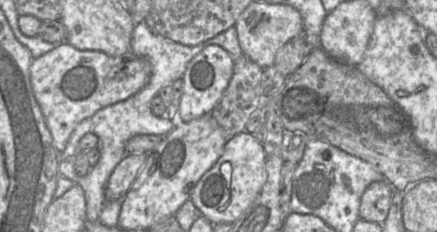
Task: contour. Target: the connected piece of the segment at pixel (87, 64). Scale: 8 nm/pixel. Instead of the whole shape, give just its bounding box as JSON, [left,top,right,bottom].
[30,42,151,152]

